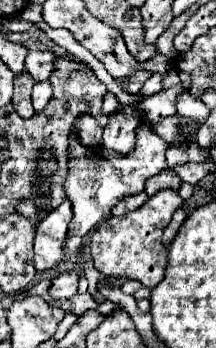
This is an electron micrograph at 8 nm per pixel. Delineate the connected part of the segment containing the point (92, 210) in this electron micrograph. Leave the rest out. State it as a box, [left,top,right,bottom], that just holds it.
[66,127,168,235]

